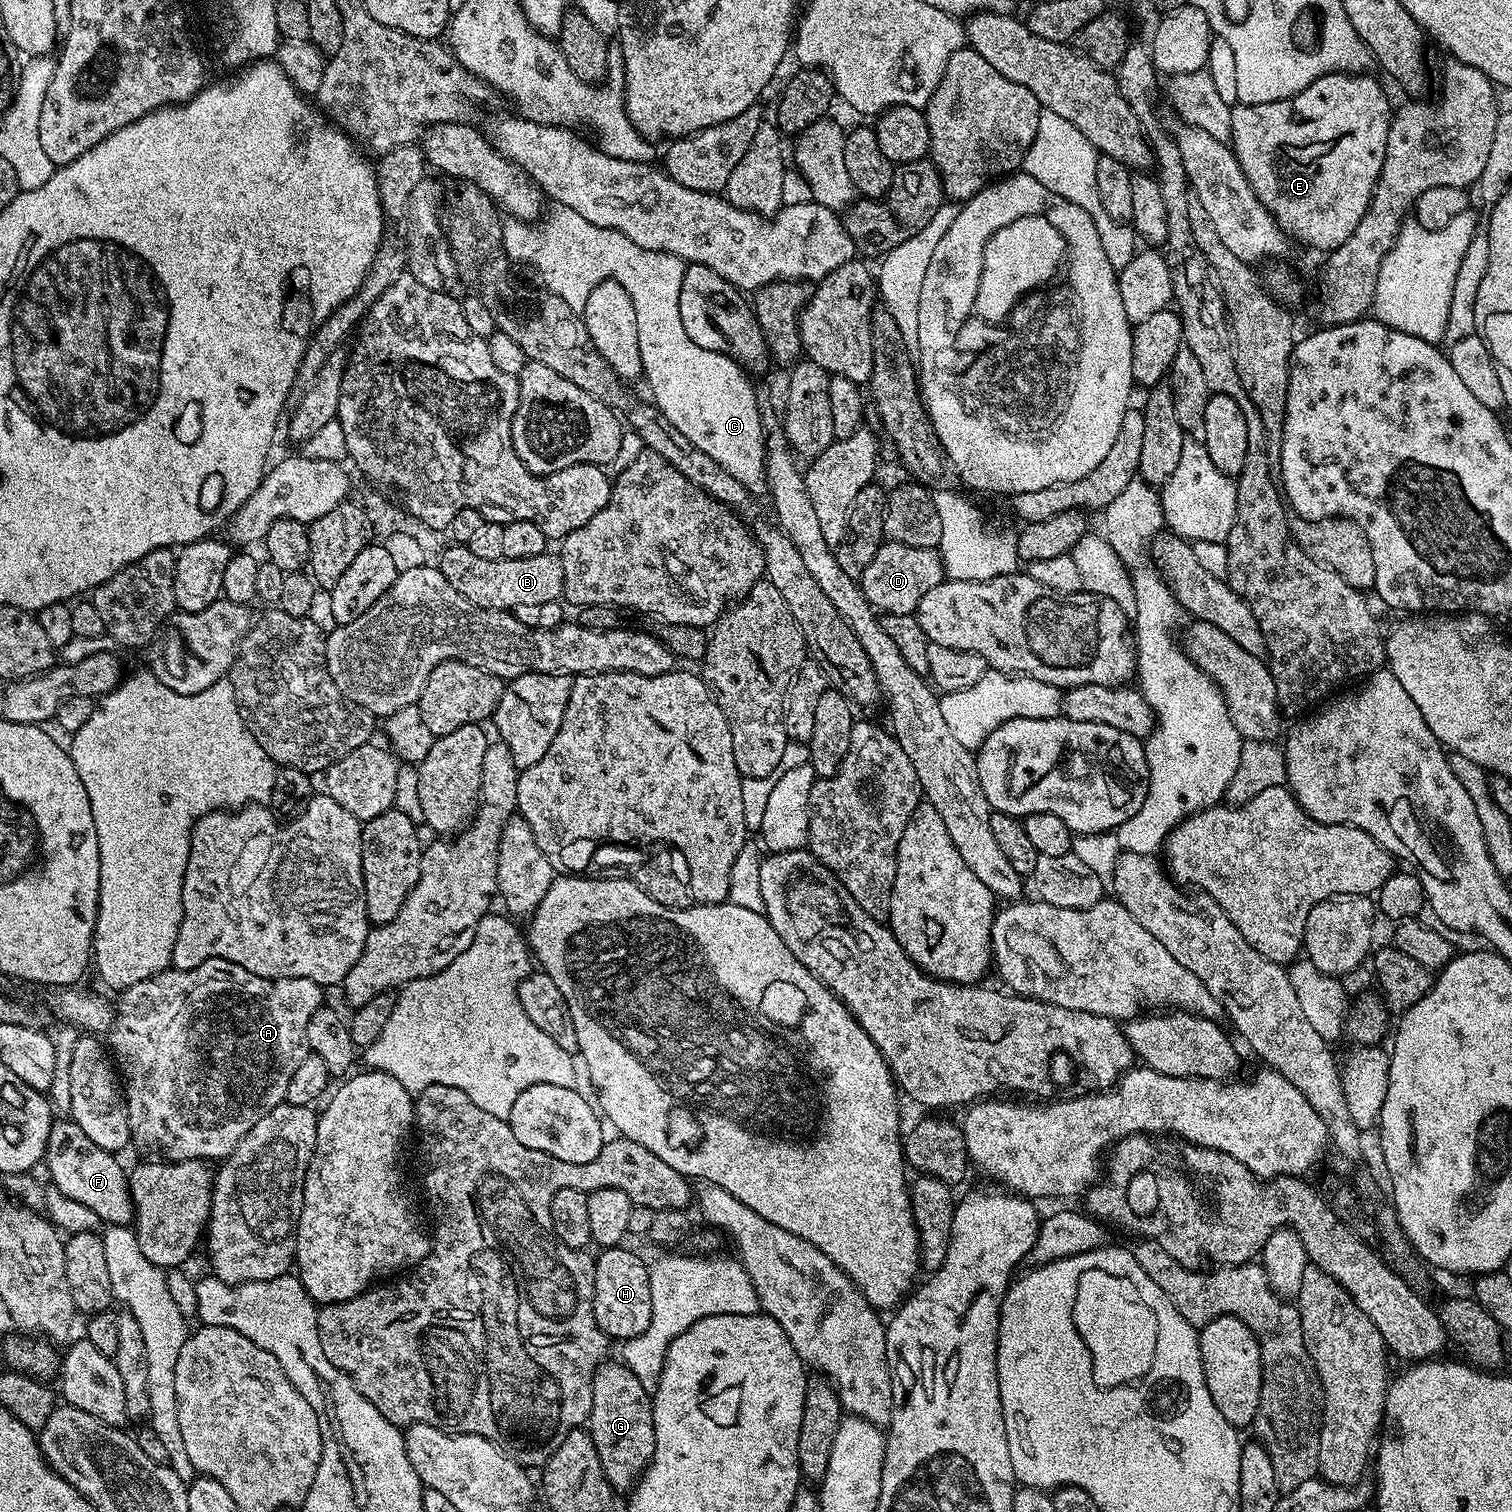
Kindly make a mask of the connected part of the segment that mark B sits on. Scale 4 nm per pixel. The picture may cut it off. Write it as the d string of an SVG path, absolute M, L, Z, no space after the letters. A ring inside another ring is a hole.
M451 546L440 556L438 567L442 574L446 574L446 582L462 594L474 606L479 608L490 608L493 610L520 610L516 608L531 608L537 610L544 603L554 603L559 601L564 594L564 571L559 555L545 550L534 558L518 558L514 560L491 560L490 558L477 558L470 554L467 546Z

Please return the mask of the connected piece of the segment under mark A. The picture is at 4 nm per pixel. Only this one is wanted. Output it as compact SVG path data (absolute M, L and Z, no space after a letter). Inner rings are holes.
M217 956L210 958L199 968L178 970L169 967L157 976L151 976L142 982L134 982L134 986L123 989L119 993L120 1001L117 999L114 1004L115 1016L106 1036L106 1044L122 1077L124 1099L128 1102L128 1121L133 1137L137 1141L140 1139L148 1144L157 1144L160 1148L177 1148L181 1157L192 1158L199 1153L196 1152L199 1148L216 1148L223 1140L231 1141L233 1138L246 1135L254 1126L254 1122L258 1122L258 1118L274 1110L274 1106L285 1103L288 1083L294 1070L298 1070L298 1066L302 1066L302 1062L310 1054L306 1026L317 1008L321 1007L320 992L322 992L321 985L312 980L306 978L271 980Z

